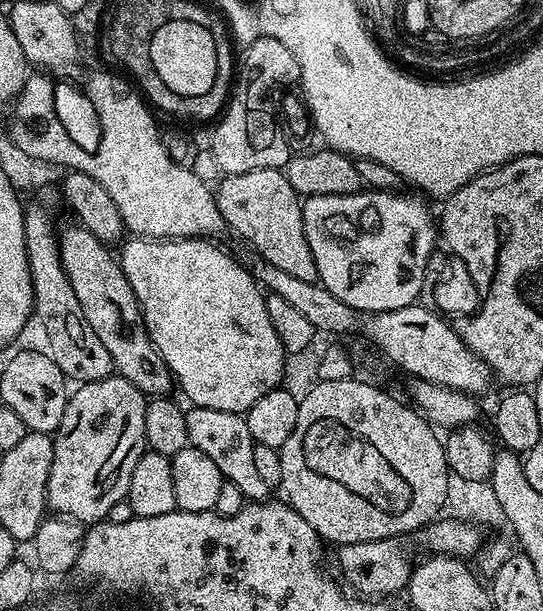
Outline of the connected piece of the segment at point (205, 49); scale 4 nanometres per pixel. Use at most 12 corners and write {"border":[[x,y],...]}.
{"border":[[195,17],[151,35],[157,77],[186,99],[213,89],[221,57]]}

